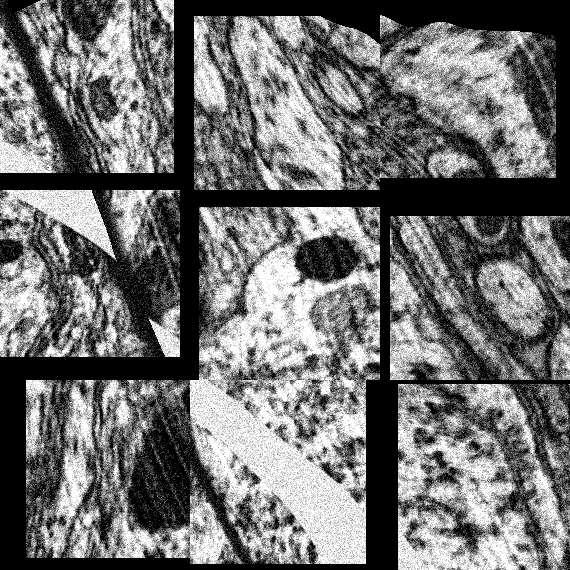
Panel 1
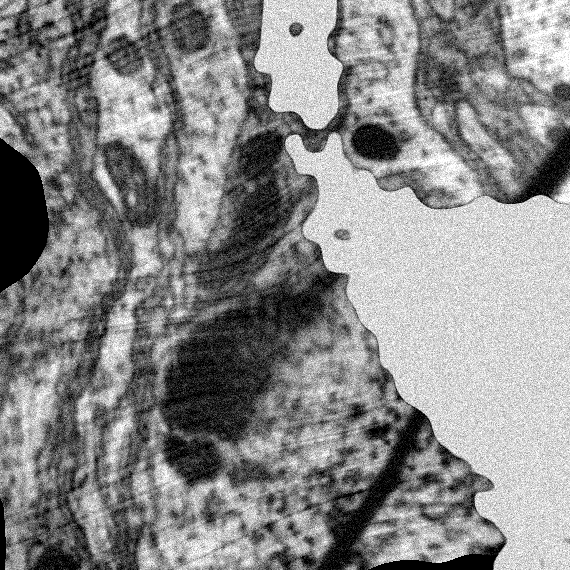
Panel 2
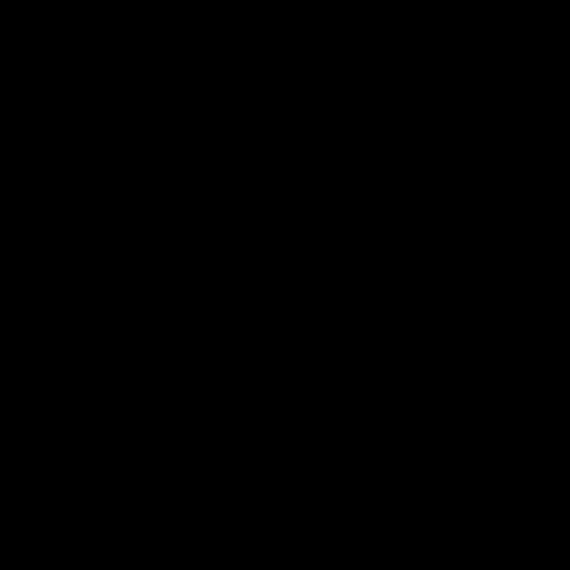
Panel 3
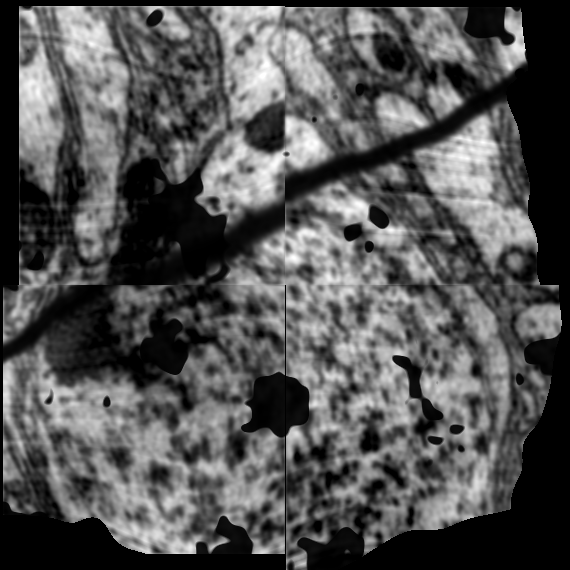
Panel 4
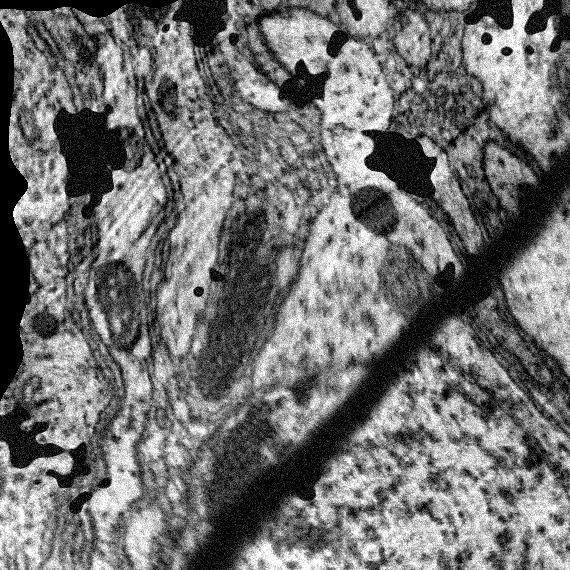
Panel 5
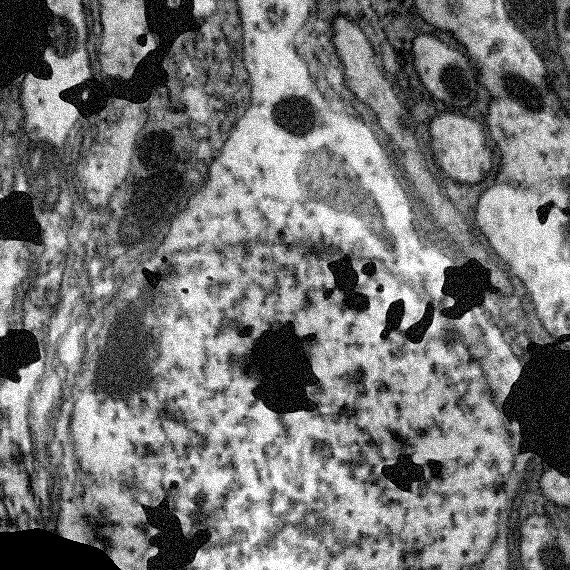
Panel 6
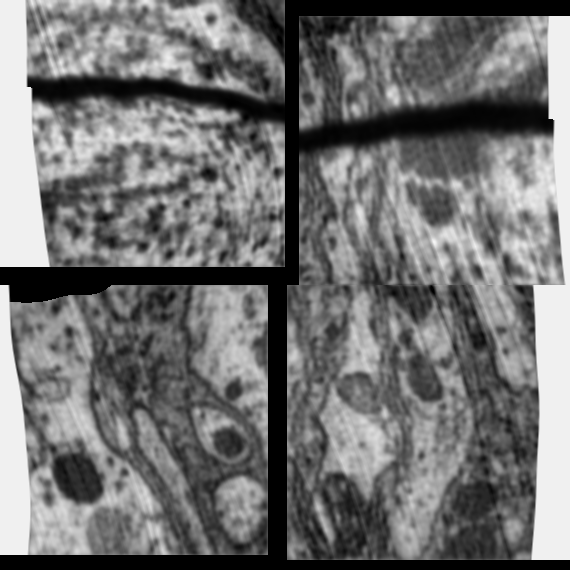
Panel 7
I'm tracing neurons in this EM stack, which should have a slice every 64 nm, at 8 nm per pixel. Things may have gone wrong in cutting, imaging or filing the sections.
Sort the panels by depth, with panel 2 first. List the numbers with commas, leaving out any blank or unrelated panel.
2, 7, 1, 5, 4, 6

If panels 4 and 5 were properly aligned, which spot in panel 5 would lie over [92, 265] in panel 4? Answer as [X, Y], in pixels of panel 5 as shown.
[179, 356]

